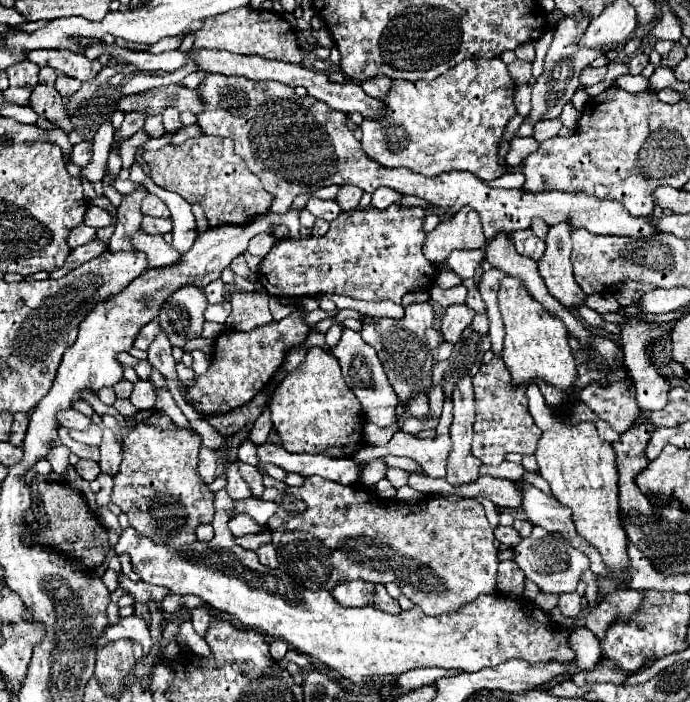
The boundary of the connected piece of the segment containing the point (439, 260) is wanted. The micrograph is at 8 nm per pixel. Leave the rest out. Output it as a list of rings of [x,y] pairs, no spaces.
[[[462,208],[450,222],[440,222],[424,240],[424,254],[428,262],[440,266],[448,260],[452,250],[482,250],[484,234],[478,214],[472,208]]]

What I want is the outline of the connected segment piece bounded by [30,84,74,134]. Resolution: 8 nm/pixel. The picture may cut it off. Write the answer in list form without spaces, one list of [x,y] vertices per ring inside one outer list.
[[[38,84],[30,96],[30,108],[38,116],[44,116],[46,120],[50,120],[56,128],[64,130],[66,134],[74,130],[70,116],[66,114],[66,108],[64,108],[64,98],[58,94],[56,88]]]

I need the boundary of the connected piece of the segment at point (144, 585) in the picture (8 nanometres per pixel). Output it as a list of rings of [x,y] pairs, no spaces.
[[[124,574],[120,576],[120,588],[122,590],[128,590],[132,596],[134,596],[134,600],[138,600],[138,602],[148,602],[148,600],[156,600],[158,604],[162,602],[162,598],[168,594],[168,590],[166,588],[162,588],[162,586],[154,586],[154,584],[148,584],[148,582],[132,582],[132,580],[128,580]]]

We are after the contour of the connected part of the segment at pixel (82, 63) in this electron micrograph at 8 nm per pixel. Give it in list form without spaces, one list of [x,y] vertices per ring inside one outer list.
[[[32,50],[28,52],[28,60],[40,68],[50,66],[56,72],[62,72],[80,82],[96,80],[92,62],[84,54],[74,54],[70,50]]]

